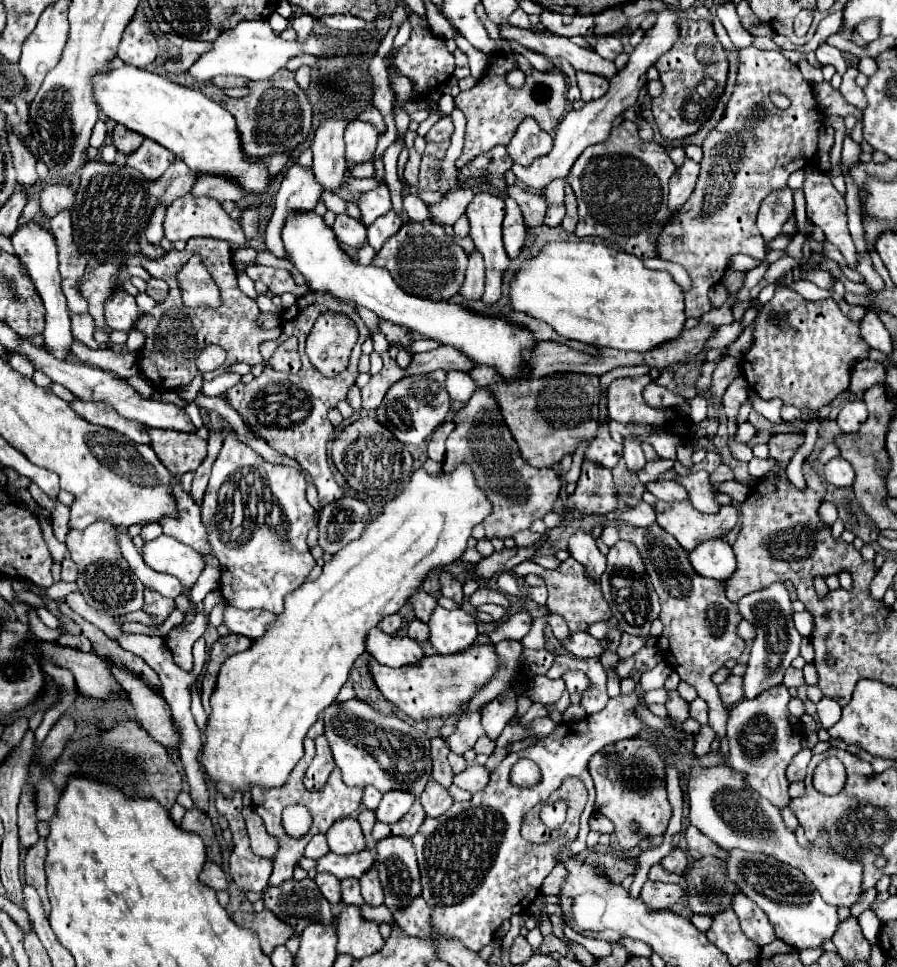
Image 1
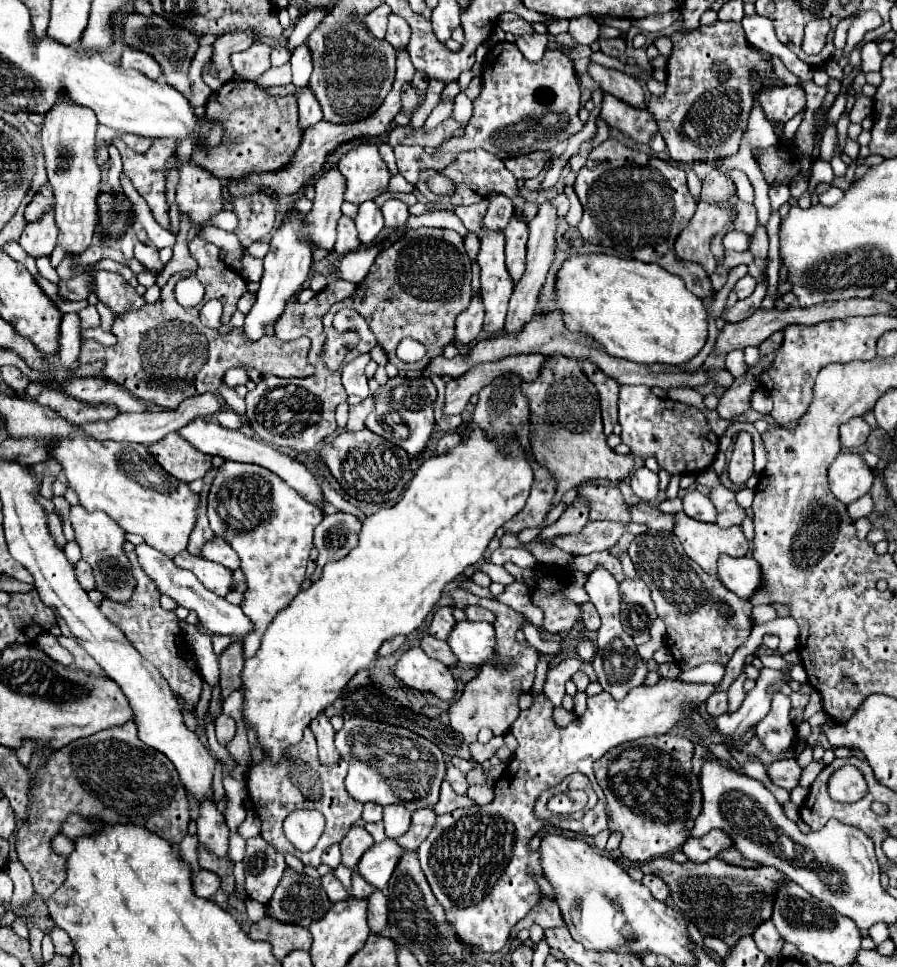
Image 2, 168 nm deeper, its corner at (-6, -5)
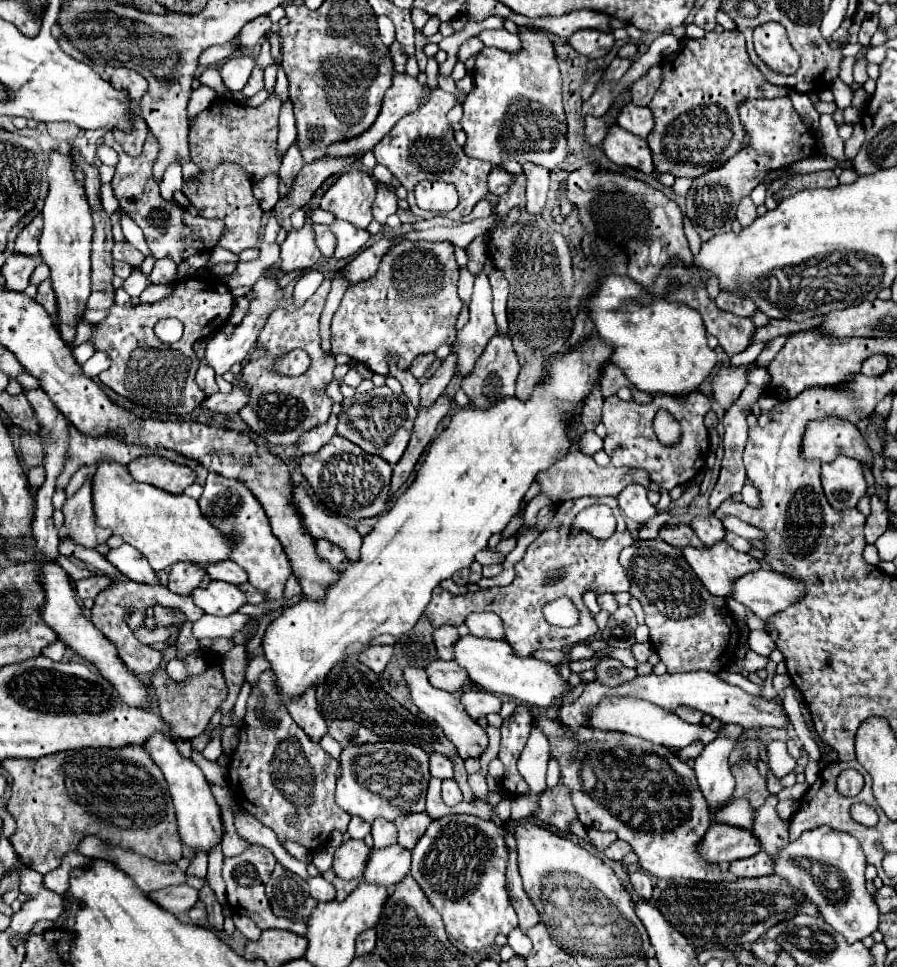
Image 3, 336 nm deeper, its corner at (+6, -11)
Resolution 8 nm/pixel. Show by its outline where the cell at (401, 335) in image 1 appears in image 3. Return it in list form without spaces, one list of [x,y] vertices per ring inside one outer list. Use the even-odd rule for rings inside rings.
[[[397,246],[391,248],[391,250],[385,254],[385,258],[383,258],[383,262],[381,262],[381,268],[377,270],[377,274],[375,274],[373,278],[369,278],[369,280],[365,280],[365,282],[361,282],[361,284],[355,284],[353,288],[349,288],[349,290],[345,292],[345,296],[343,296],[343,300],[341,300],[341,306],[337,308],[337,312],[335,312],[335,316],[333,316],[333,324],[331,324],[331,332],[333,332],[333,338],[331,338],[331,342],[333,342],[333,354],[347,354],[351,360],[357,358],[357,362],[369,366],[373,372],[381,372],[383,376],[387,376],[387,372],[389,372],[387,354],[397,354],[397,368],[407,370],[409,364],[411,364],[419,354],[435,352],[439,344],[449,344],[449,346],[451,346],[453,340],[455,340],[455,334],[457,334],[457,332],[455,332],[455,322],[457,322],[457,316],[459,316],[459,312],[461,312],[461,308],[463,308],[463,304],[461,304],[461,300],[459,300],[459,296],[457,296],[457,280],[459,280],[459,268],[457,268],[457,266],[455,266],[455,268],[451,268],[451,266],[441,268],[441,266],[437,266],[437,262],[435,262],[431,256],[421,256],[421,250],[419,250],[419,258],[411,258],[411,252],[409,252],[407,248],[401,248],[401,252],[399,252]]]

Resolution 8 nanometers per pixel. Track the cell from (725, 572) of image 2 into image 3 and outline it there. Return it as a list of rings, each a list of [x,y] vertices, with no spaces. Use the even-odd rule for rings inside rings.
[[[757,570],[735,580],[733,598],[753,610],[761,620],[795,604],[805,594],[805,584],[773,570]]]

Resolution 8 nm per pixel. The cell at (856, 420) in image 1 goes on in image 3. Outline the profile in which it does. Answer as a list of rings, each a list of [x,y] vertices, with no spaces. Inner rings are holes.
[[[825,416],[825,420],[811,420],[807,424],[801,454],[807,460],[821,462],[833,462],[839,454],[845,454],[873,468],[873,452],[863,434],[855,424],[837,416]]]

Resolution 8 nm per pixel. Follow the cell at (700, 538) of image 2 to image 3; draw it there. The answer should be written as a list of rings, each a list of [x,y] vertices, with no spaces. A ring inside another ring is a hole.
[[[717,542],[709,550],[699,548],[685,548],[683,550],[685,560],[695,570],[703,586],[713,594],[721,598],[731,598],[733,594],[733,580],[761,570],[759,560],[755,560],[751,554],[737,552],[725,542]]]

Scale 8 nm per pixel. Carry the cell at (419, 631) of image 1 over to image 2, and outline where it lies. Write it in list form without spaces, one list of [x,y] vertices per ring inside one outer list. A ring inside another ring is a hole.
[[[423,636],[421,642],[419,642],[419,646],[425,650],[427,656],[443,662],[445,666],[455,666],[457,664],[457,658],[453,656],[453,652],[449,650],[449,646],[447,646],[445,640],[437,640],[433,636]]]

